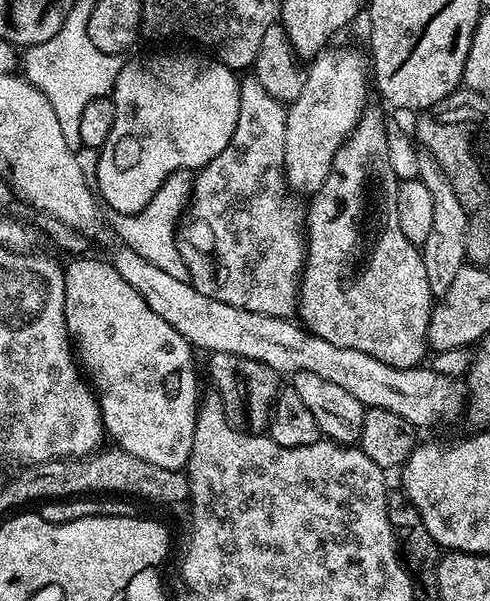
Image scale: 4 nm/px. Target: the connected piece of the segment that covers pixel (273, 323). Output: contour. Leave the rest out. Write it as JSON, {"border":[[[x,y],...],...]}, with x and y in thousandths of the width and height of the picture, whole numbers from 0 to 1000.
{"border":[[[243,409],[224,424],[224,436],[298,496],[298,509],[322,522],[322,529],[339,529],[371,562],[380,562],[394,581],[418,579],[418,587],[459,586],[461,589],[486,589],[494,596],[510,596],[535,602],[543,609],[557,612],[565,622],[602,622],[606,619],[631,619],[649,622],[653,629],[665,629],[665,636],[682,636],[682,642],[698,642],[706,656],[722,656],[731,669],[743,674],[745,681],[778,679],[780,682],[804,682],[818,696],[829,696],[829,702],[843,705],[849,714],[865,715],[880,705],[894,705],[906,696],[931,692],[945,684],[951,669],[949,644],[929,631],[890,621],[880,611],[859,609],[853,612],[812,612],[804,606],[771,602],[755,589],[739,589],[739,582],[720,579],[700,579],[682,576],[665,569],[665,562],[643,559],[627,546],[614,542],[602,531],[578,532],[571,526],[555,526],[547,519],[512,519],[494,516],[486,509],[469,509],[461,502],[445,502],[435,493],[420,486],[406,486],[386,468],[363,468],[361,463],[347,463],[339,449],[322,449],[322,443],[306,443],[286,428],[273,414],[259,409]]]}

